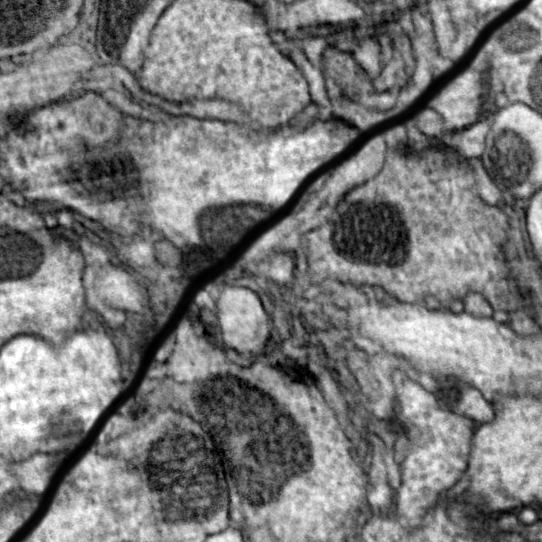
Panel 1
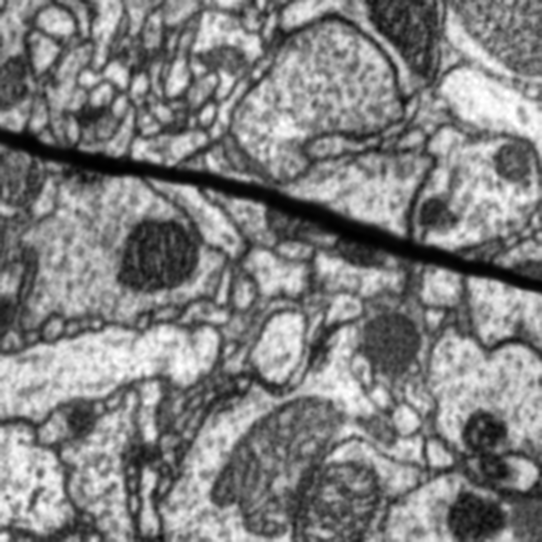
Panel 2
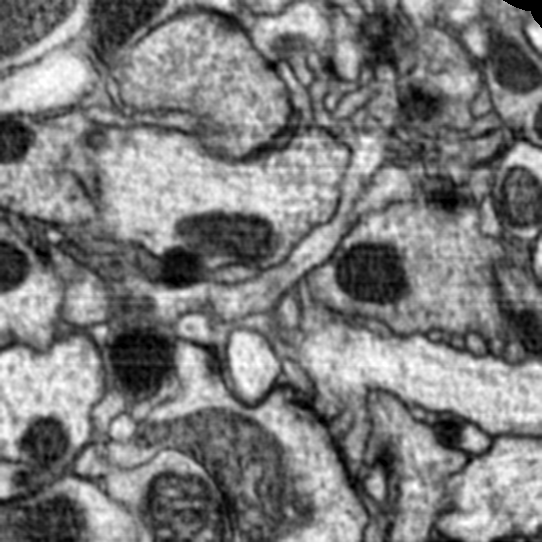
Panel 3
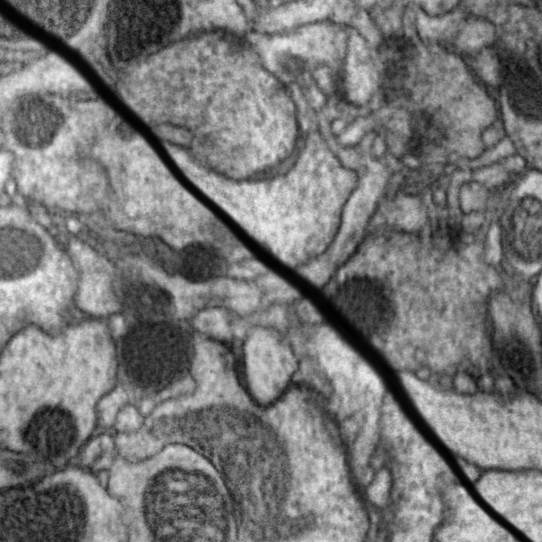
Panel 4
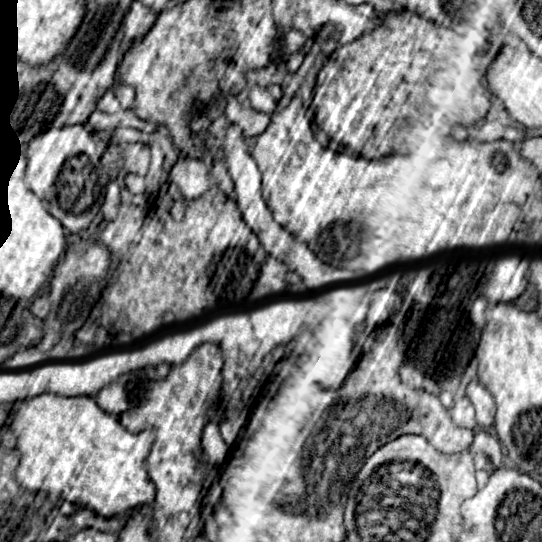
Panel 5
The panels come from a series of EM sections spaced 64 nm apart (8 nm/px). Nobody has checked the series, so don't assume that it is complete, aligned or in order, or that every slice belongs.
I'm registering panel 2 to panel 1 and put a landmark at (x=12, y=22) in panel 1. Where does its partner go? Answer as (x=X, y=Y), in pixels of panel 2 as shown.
(x=526, y=47)

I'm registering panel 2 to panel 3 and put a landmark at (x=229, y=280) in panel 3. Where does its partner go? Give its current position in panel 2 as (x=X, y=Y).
(x=306, y=257)

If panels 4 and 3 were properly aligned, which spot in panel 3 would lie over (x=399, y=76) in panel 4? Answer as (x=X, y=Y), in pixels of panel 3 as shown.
(x=385, y=51)

